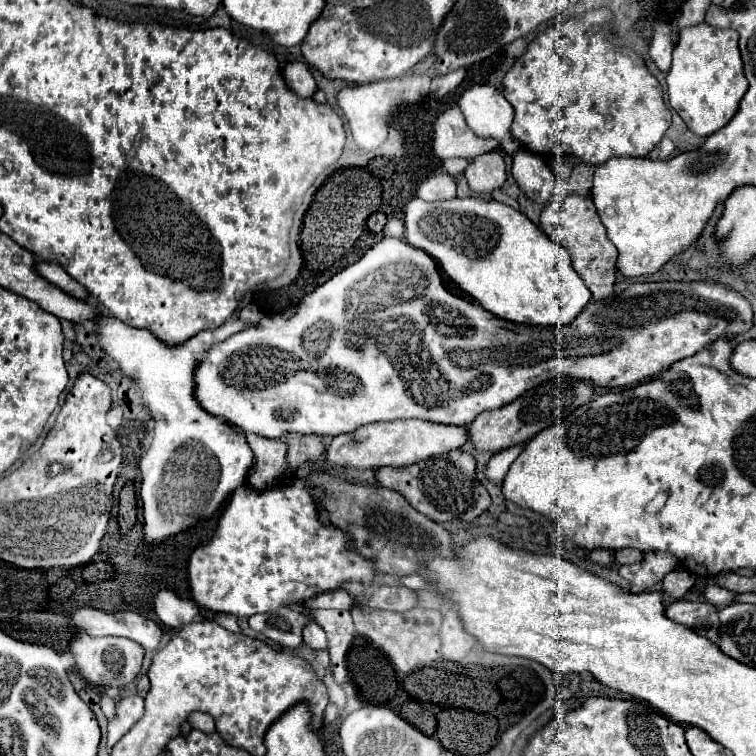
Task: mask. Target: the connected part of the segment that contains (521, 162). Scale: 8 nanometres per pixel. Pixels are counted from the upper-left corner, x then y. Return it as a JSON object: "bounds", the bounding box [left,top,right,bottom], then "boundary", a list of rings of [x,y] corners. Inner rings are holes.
{"bounds":[512,152,556,204],"boundary":[[[516,152],[512,164],[512,176],[518,182],[520,190],[532,200],[540,204],[548,204],[552,200],[556,176],[544,164],[542,158],[536,158],[528,152]]]}

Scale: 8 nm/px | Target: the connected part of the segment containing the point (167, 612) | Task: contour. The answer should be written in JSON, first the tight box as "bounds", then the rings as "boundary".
{"bounds":[154,590,200,630],"boundary":[[[162,590],[162,592],[156,594],[154,612],[156,612],[158,620],[166,628],[172,628],[172,630],[190,624],[200,614],[198,606],[192,600],[180,600],[170,590]]]}

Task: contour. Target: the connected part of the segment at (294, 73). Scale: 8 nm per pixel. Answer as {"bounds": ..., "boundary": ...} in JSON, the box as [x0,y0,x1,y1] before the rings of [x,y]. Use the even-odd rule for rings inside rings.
{"bounds":[284,62,318,98],"boundary":[[[288,62],[284,66],[284,78],[290,90],[294,90],[302,98],[312,98],[314,92],[318,90],[314,76],[310,74],[308,66],[302,62]]]}

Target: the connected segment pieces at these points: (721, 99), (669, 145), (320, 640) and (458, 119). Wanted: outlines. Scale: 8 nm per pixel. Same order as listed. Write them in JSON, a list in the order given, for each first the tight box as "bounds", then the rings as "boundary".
[{"bounds":[666,24,748,138],"boundary":[[[696,24],[680,30],[680,40],[674,48],[674,60],[666,82],[670,106],[696,136],[706,138],[718,132],[738,112],[738,104],[748,90],[748,80],[742,72],[738,52],[738,32],[732,28],[712,28],[708,24]]]},{"bounds":[648,136,676,160],"boundary":[[[664,136],[664,138],[660,140],[660,144],[650,152],[648,158],[654,158],[654,160],[666,160],[666,158],[670,158],[670,156],[674,154],[674,150],[676,150],[674,142],[672,142],[668,136]]]},{"bounds":[304,620,326,650],"boundary":[[[314,620],[304,630],[304,644],[314,648],[314,650],[326,648],[326,634],[324,634],[324,630]]]},{"bounds":[434,106,500,160],"boundary":[[[458,106],[448,108],[444,114],[438,116],[434,124],[434,154],[440,160],[446,158],[474,158],[478,154],[486,154],[498,148],[500,142],[494,138],[480,138],[476,136],[464,120],[464,114]]]}]

